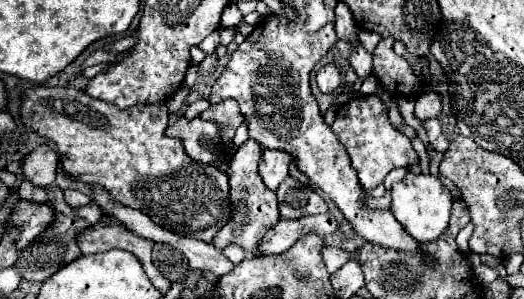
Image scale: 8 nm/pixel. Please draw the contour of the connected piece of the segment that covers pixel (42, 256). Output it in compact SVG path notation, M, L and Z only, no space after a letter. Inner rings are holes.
M62 190L56 192L56 198L52 200L54 208L56 208L56 222L44 232L38 236L38 240L34 240L28 248L22 250L16 266L20 268L22 272L22 278L24 280L30 280L30 282L44 282L46 278L50 278L56 270L60 270L64 264L76 260L80 256L80 250L76 246L76 234L92 224L96 224L96 220L102 220L104 214L100 210L98 204L88 204L84 208L70 208L68 204L64 204L64 198L62 198Z

